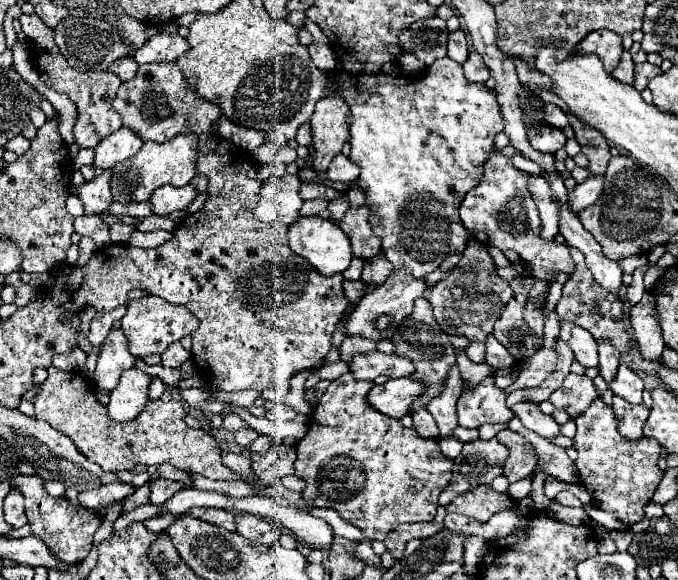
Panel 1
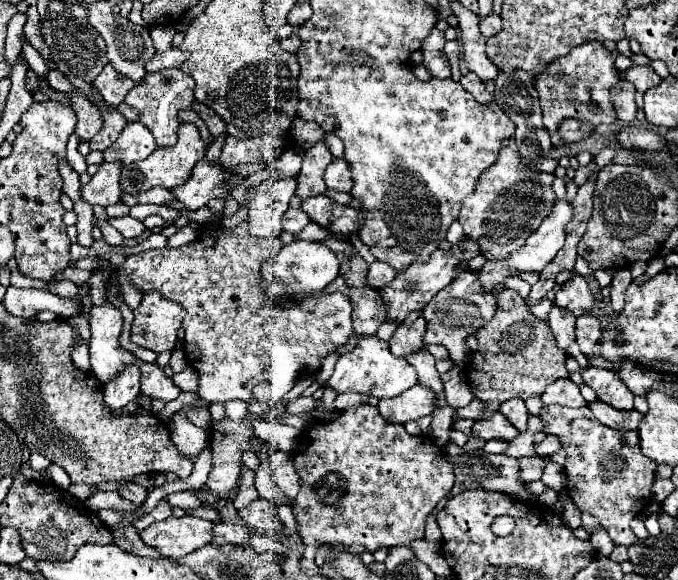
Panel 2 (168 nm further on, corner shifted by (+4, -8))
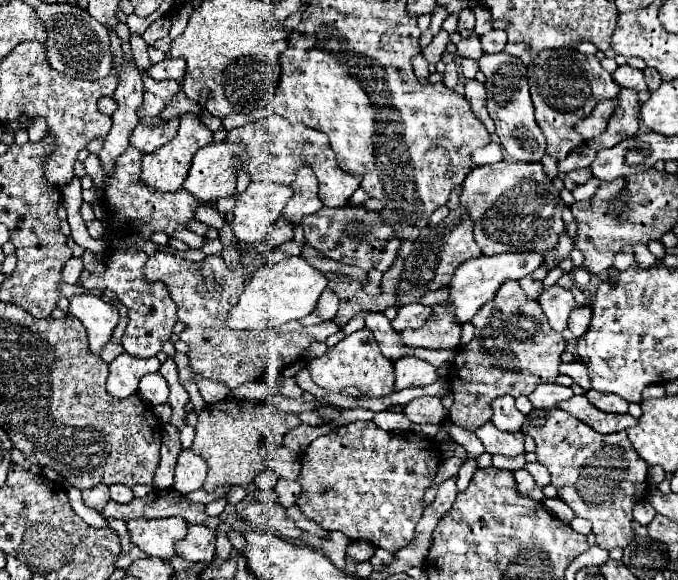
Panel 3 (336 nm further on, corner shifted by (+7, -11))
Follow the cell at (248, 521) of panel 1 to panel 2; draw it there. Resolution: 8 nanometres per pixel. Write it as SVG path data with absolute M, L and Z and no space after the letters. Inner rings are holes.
M219 522L215 526L215 540L217 544L237 544L237 546L249 546L249 538L251 538L251 530L247 526L241 524L233 524L233 522Z

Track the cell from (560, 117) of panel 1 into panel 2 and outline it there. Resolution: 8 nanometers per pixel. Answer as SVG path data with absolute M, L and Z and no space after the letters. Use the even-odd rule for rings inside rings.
M567 118L559 124L559 136L561 140L565 140L567 144L571 142L577 142L577 140L583 140L587 134L589 134L591 128L587 128L585 122L581 120L573 120L573 118Z

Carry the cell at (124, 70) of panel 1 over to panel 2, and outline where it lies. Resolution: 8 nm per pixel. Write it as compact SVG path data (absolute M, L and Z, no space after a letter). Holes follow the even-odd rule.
M107 64L103 72L97 76L97 80L93 82L93 86L99 88L107 104L119 106L123 102L123 96L135 86L135 82L131 82L131 78L119 74L111 64Z

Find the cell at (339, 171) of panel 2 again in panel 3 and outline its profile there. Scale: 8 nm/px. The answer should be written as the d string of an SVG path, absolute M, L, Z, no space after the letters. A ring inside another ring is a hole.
M270 115L256 123L232 129L228 133L228 141L242 141L246 145L250 161L244 165L244 171L250 175L252 181L270 179L280 185L290 185L300 171L300 165L312 167L318 179L320 199L326 207L344 207L360 185L360 175L350 175L338 167L328 137L316 129L308 129L304 123L290 123L280 115Z

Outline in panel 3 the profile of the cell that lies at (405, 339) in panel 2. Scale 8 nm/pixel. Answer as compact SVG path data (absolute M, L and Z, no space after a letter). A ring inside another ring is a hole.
M408 303L408 305L402 305L398 309L398 315L392 319L392 327L396 331L402 331L406 327L410 329L418 329L422 327L428 317L432 315L432 305L422 305L422 303Z

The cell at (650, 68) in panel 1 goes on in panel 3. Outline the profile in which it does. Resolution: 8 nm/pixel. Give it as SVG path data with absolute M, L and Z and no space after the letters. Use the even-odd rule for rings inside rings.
M622 65L612 73L614 83L618 83L624 89L634 89L634 91L646 91L648 85L644 83L644 73L630 67L630 65Z

